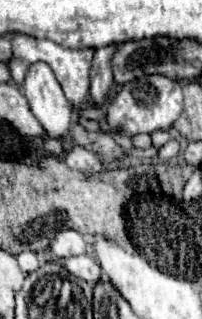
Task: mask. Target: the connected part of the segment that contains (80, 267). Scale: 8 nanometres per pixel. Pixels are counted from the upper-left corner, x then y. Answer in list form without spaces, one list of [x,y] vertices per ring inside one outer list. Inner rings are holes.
[[[87,254],[73,256],[73,258],[51,258],[51,262],[57,262],[57,264],[65,266],[67,272],[71,272],[77,278],[83,278],[89,284],[95,284],[101,278],[99,264],[91,256],[87,256]]]

